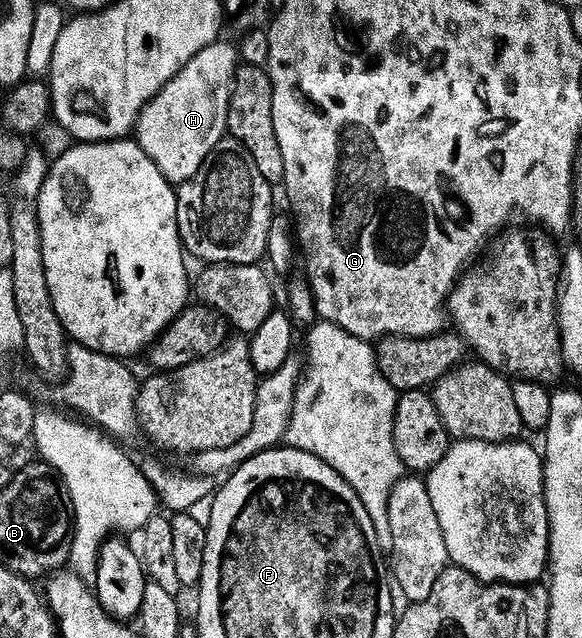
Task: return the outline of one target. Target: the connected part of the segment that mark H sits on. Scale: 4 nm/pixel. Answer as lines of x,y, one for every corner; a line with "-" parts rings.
208,43
187,65
179,68
151,98
137,115
135,142
155,161
159,173
174,185
188,181
211,149
226,138
229,93
235,78
238,52
229,43

